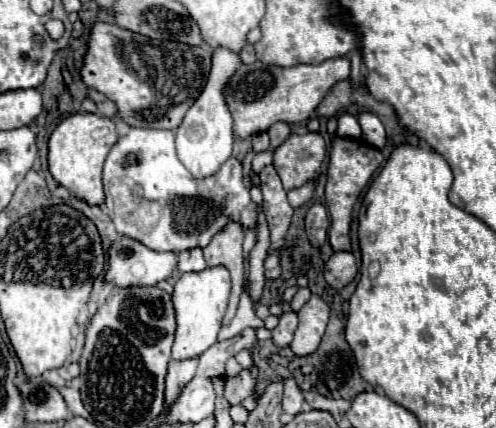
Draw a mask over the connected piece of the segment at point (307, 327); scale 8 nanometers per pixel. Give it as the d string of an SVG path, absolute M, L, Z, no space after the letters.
M311 295L311 299L299 311L299 327L297 327L295 337L293 337L291 345L289 345L291 351L295 355L313 353L319 347L319 341L321 341L321 337L325 333L327 319L329 319L327 303L321 297Z

